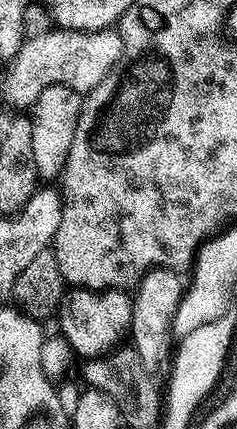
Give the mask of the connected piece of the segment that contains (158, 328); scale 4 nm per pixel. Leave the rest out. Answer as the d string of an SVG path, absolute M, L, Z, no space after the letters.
M151 268L134 288L130 344L138 350L138 358L142 358L142 366L146 366L149 374L156 374L164 363L167 365L174 352L172 323L186 291L180 276L179 271L171 268Z

